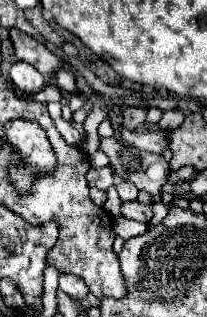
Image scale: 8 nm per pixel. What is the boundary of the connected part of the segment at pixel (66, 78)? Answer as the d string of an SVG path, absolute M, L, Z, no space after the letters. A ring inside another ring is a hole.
M56 70L52 76L50 76L52 80L54 80L54 84L60 88L60 90L64 90L64 92L78 92L78 88L76 88L76 80L74 80L74 76L68 72L68 70Z

